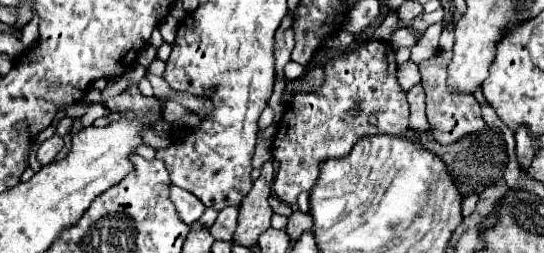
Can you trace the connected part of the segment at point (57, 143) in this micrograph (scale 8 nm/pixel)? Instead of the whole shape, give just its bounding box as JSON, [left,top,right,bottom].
[38,135,64,165]

